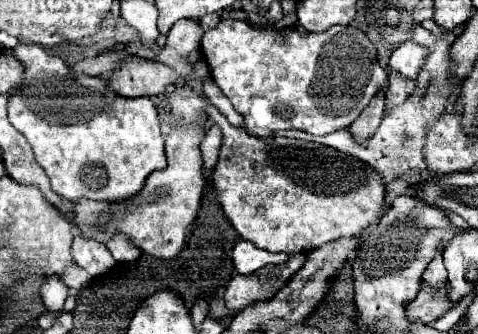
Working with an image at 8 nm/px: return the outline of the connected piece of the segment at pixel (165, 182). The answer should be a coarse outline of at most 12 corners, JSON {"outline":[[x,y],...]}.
{"outline":[[166,94],[164,170],[122,202],[78,200],[74,226],[176,258],[200,208],[204,98]]}

